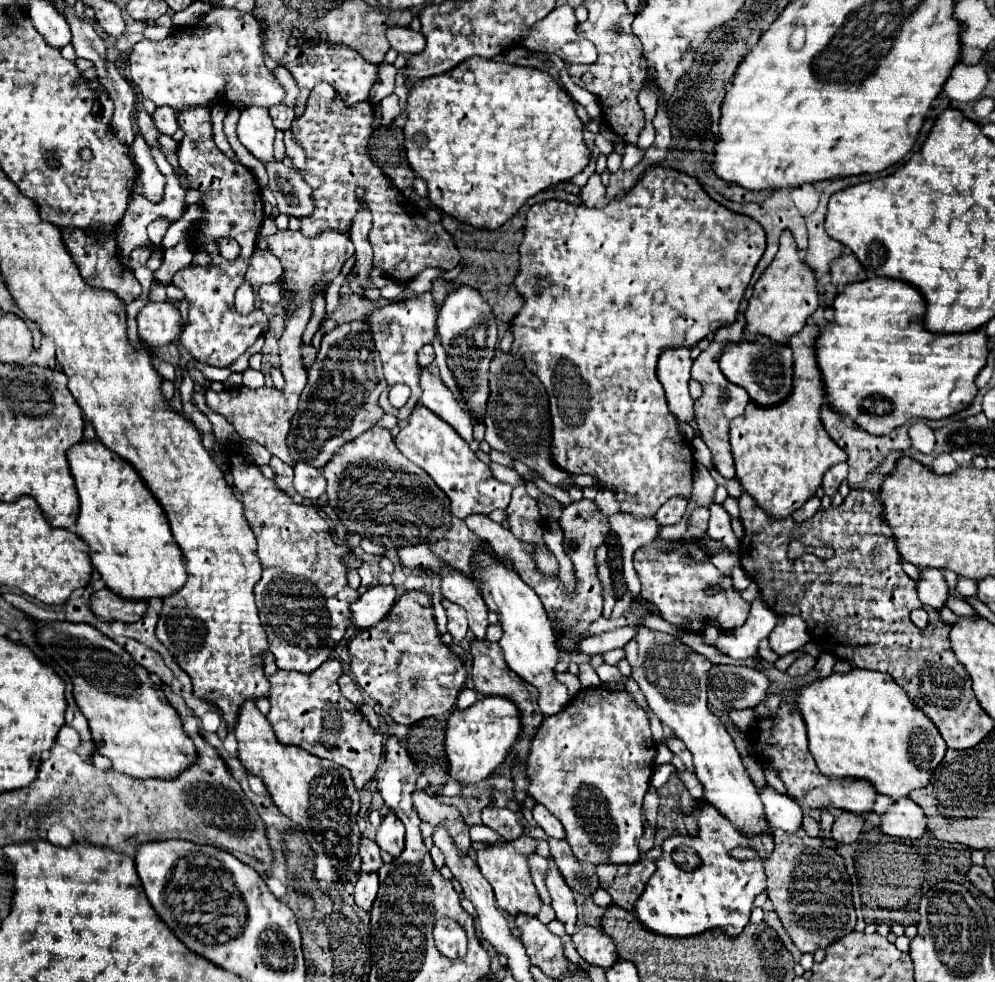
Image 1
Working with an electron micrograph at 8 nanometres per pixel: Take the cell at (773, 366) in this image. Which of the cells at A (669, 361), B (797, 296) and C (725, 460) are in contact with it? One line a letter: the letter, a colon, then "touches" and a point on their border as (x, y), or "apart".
A: apart
B: touches (766, 336)
C: touches (724, 374)

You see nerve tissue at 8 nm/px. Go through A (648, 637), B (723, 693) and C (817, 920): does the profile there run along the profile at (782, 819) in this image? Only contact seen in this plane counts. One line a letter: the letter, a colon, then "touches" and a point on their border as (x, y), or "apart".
A: touches (763, 810)
B: apart
C: touches (785, 830)

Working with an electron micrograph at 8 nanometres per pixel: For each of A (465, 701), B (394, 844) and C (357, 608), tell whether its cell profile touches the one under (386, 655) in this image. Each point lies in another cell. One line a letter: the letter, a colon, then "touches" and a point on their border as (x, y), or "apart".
A: touches (457, 697)
B: apart
C: touches (382, 619)

